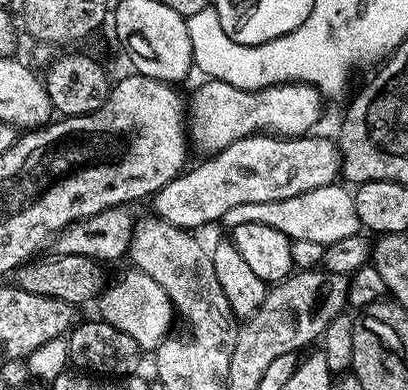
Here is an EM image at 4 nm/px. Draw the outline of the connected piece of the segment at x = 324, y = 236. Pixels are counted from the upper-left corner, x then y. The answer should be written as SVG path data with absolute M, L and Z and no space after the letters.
M338 182L308 190L308 194L284 198L280 202L248 202L248 206L235 206L228 210L228 214L224 214L221 221L230 230L244 222L260 222L260 226L272 226L272 230L280 230L280 234L284 234L291 242L304 239L325 246L340 242L340 238L359 235L362 228L360 218L356 214L353 191Z

